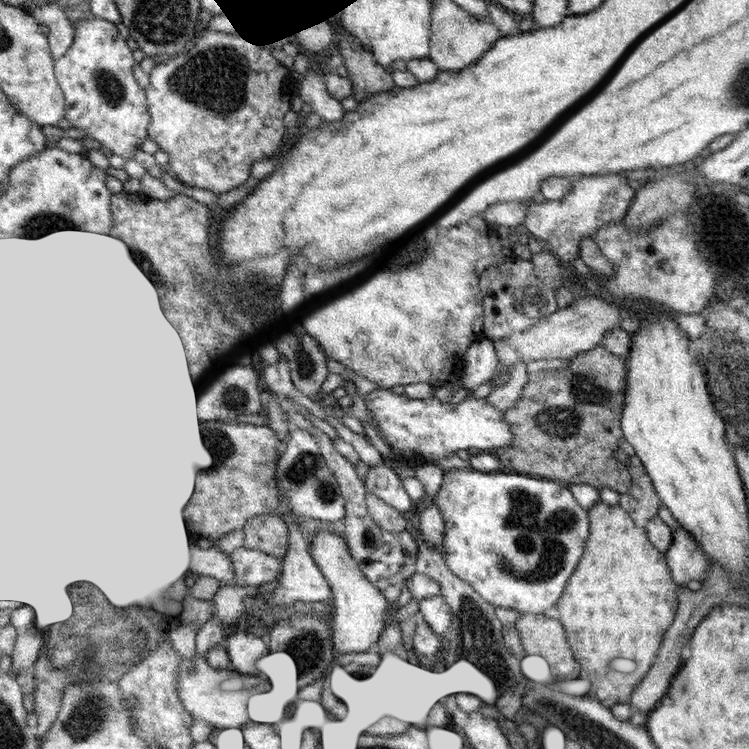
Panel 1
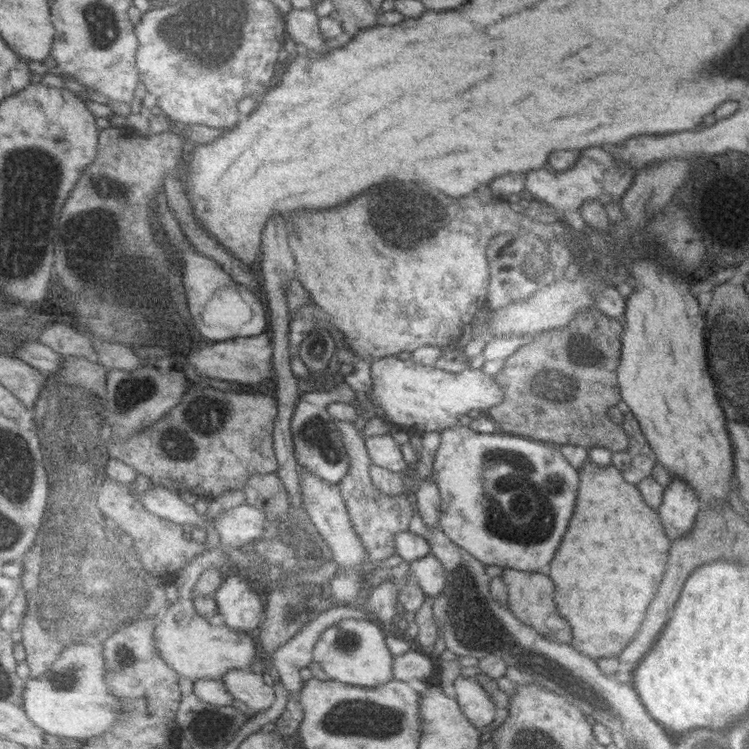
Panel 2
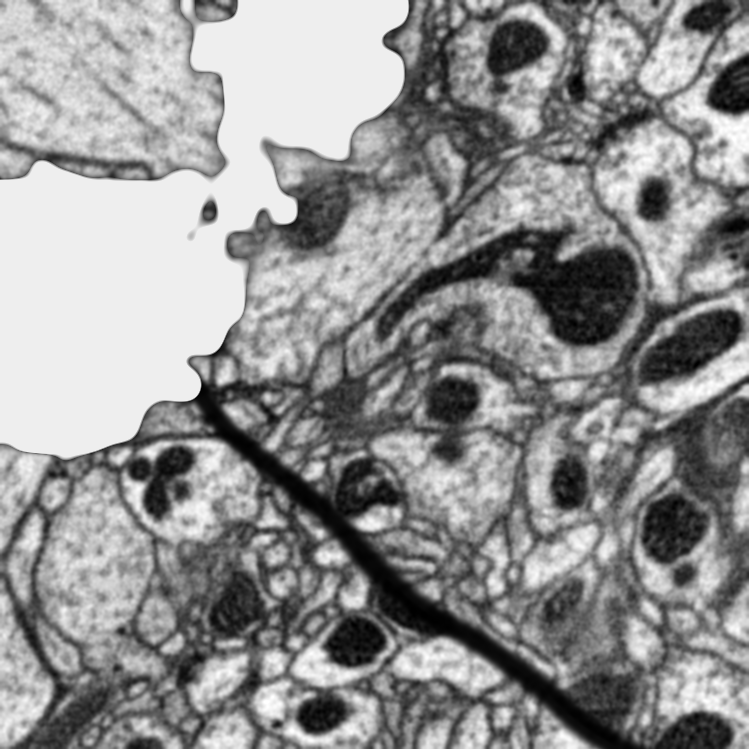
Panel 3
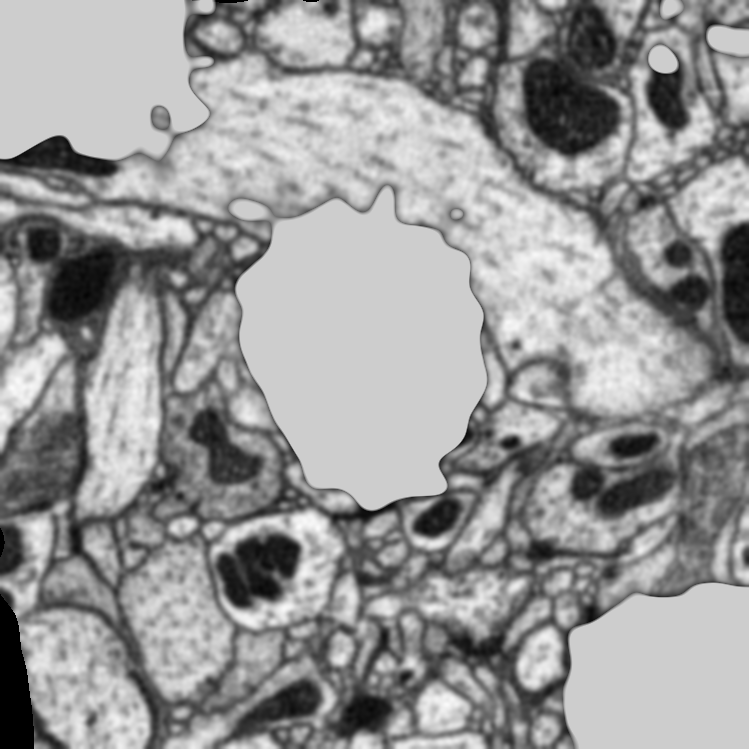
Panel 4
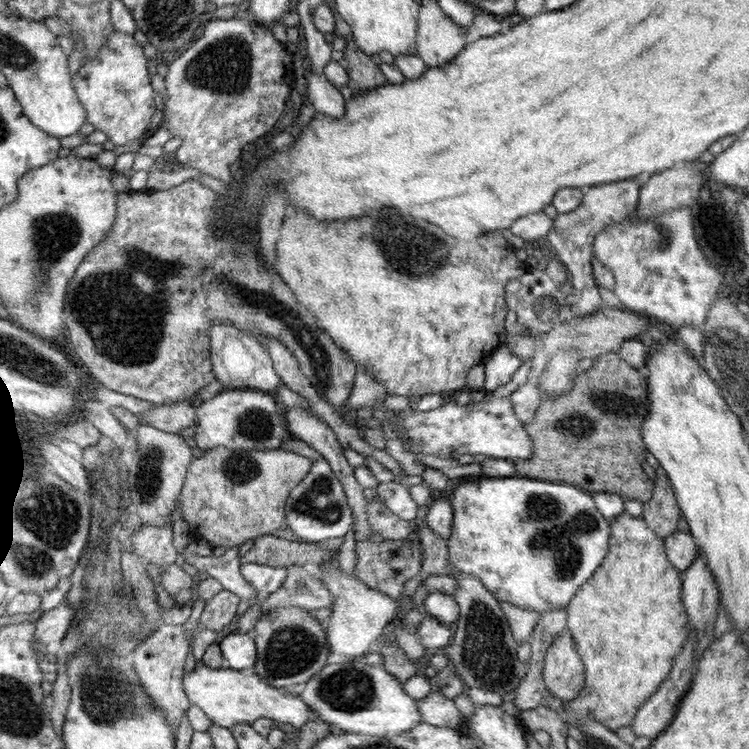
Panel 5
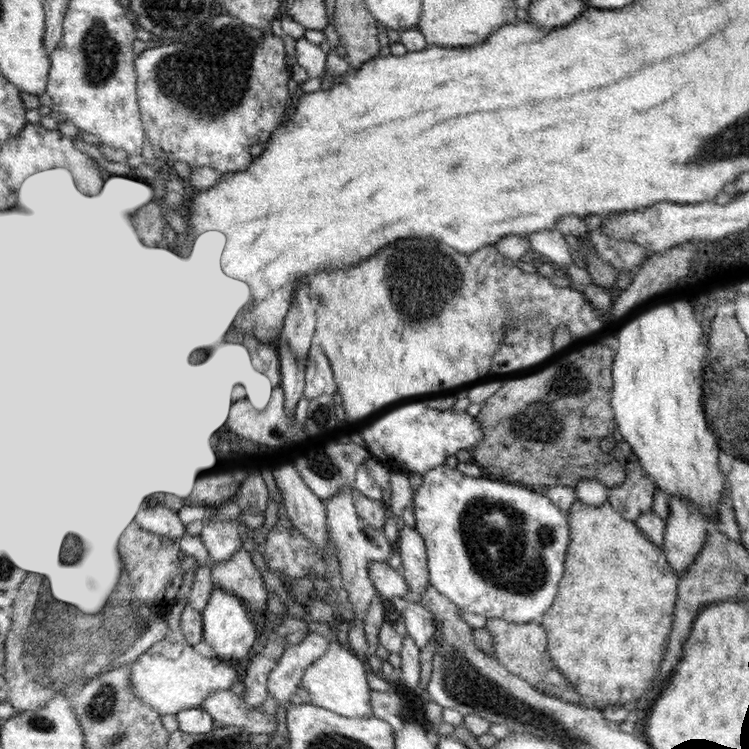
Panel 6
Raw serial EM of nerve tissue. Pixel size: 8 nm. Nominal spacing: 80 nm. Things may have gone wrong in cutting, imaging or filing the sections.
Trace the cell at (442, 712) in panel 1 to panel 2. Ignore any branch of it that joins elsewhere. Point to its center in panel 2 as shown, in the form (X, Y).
(415, 665)

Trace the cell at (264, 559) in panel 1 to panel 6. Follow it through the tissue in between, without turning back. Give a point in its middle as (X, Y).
(222, 541)

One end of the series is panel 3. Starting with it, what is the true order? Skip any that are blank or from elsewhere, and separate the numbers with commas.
3, 5, 1, 2, 6, 4

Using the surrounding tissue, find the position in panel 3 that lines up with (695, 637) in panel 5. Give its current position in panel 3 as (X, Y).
(25, 569)

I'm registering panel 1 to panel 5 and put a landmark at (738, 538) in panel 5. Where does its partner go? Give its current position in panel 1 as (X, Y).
(720, 526)

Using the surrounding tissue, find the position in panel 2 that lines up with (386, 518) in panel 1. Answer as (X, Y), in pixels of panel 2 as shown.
(387, 480)

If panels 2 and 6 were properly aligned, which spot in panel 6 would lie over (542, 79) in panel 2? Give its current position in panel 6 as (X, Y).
(559, 134)

